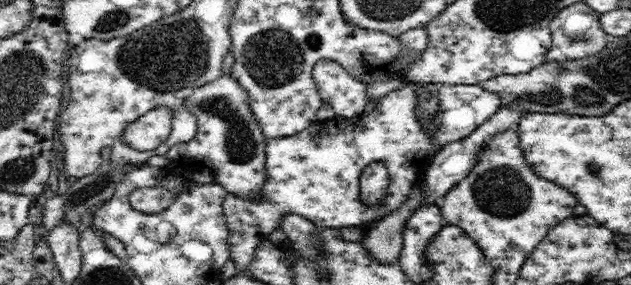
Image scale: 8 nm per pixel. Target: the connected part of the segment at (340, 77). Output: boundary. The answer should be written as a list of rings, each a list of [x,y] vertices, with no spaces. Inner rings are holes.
[[[321,59],[314,66],[313,79],[322,100],[328,102],[336,116],[348,119],[363,113],[368,86],[348,74],[339,63]]]

